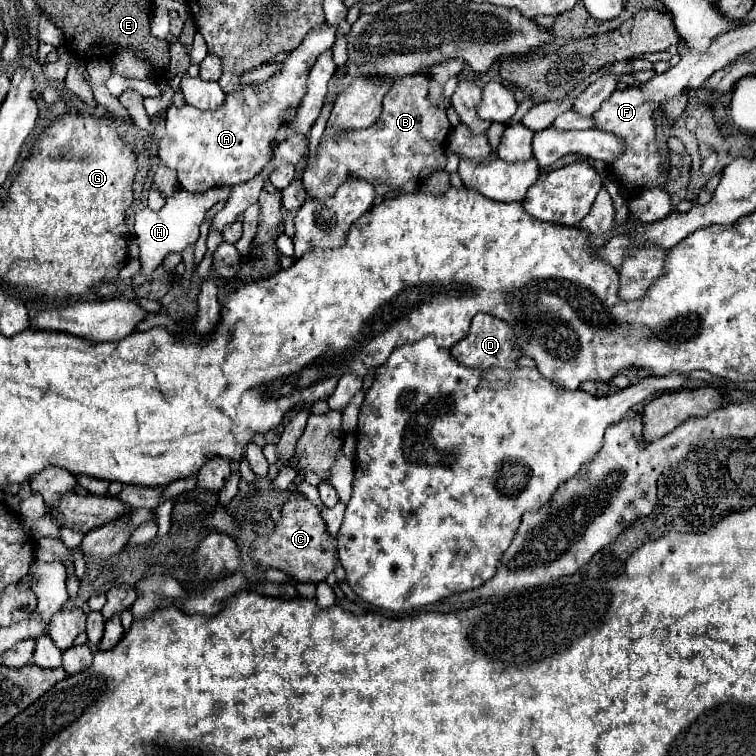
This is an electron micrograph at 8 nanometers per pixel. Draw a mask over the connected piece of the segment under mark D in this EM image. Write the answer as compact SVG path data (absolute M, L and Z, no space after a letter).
M479 313L473 317L473 323L471 323L467 337L461 339L455 347L451 347L449 353L453 359L463 363L465 367L475 367L475 369L483 369L483 371L491 369L491 367L515 369L517 359L523 355L519 351L519 347L515 347L511 327L507 323L503 323L503 319L495 319L493 315L485 315L485 313Z

